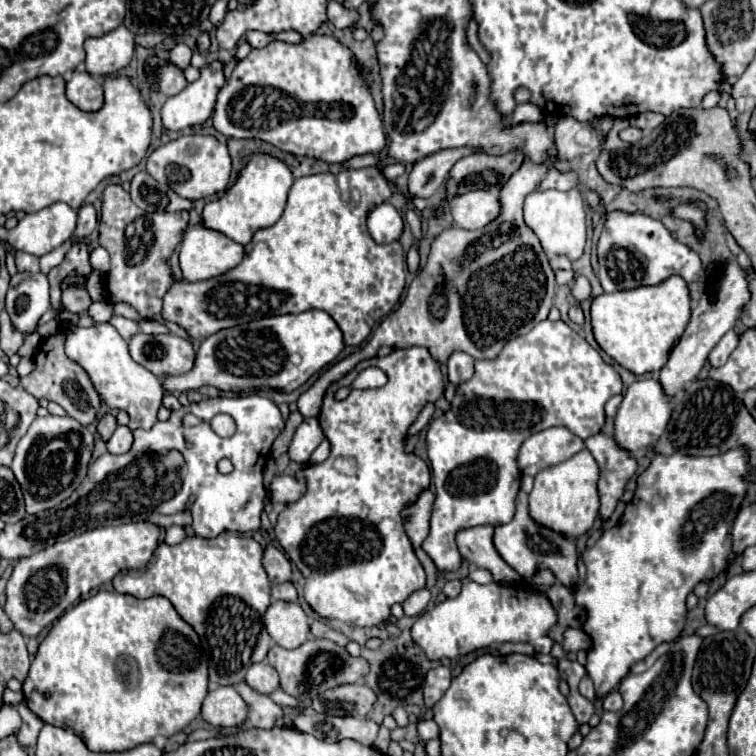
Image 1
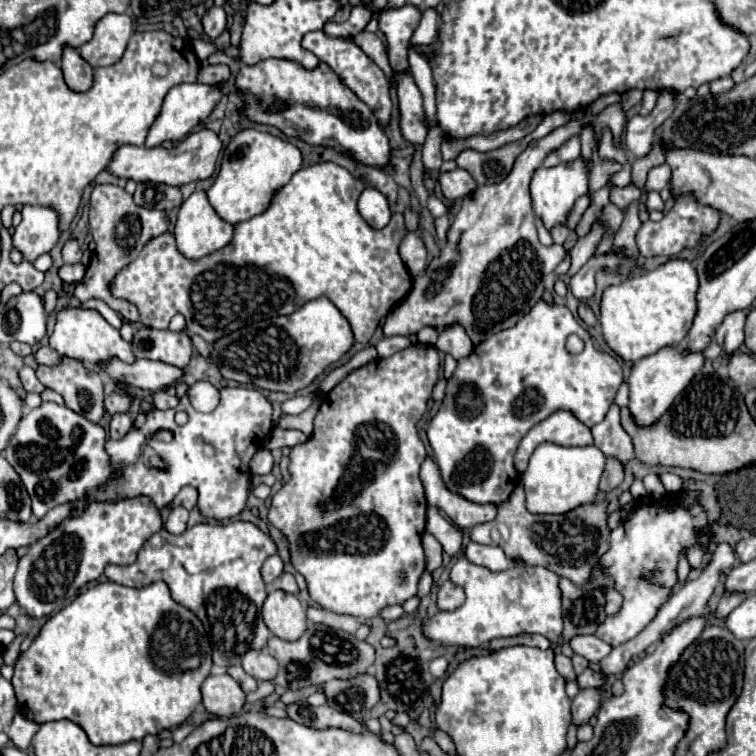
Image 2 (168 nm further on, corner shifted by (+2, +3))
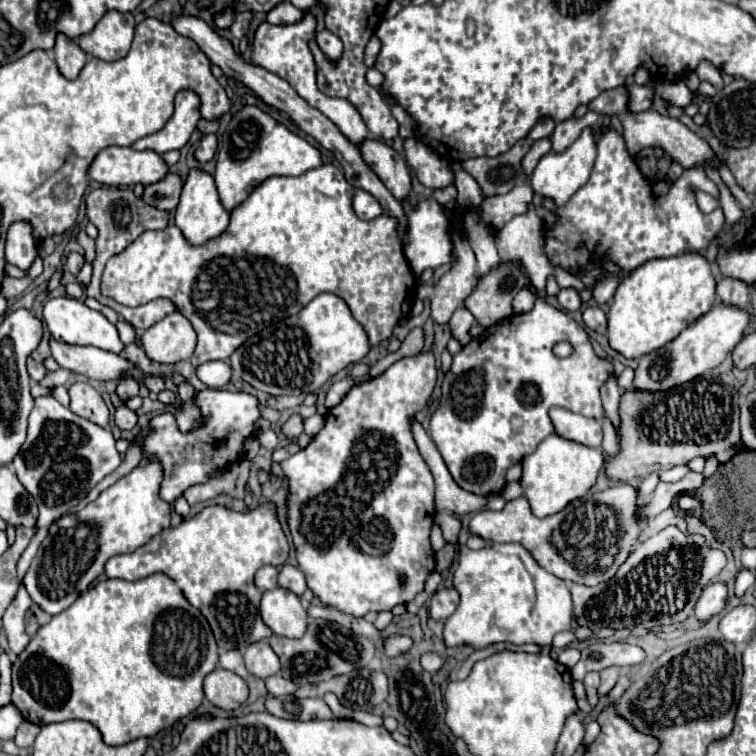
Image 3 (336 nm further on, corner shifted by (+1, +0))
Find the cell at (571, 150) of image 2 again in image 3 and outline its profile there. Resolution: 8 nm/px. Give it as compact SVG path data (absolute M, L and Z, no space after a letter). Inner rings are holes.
M587 111L583 117L569 117L565 121L561 121L553 135L551 135L551 143L553 143L553 151L563 151L567 149L583 131L583 127L587 125L595 125L599 121L599 115L595 111Z

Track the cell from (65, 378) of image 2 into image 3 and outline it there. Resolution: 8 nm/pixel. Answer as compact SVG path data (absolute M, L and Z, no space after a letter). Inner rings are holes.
M73 383L69 387L71 395L71 411L83 419L97 423L99 427L109 427L109 409L103 397L87 383Z

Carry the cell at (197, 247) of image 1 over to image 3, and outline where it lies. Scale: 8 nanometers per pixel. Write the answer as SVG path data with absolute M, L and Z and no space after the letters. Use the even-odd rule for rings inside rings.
M199 167L189 169L189 175L183 183L181 199L179 199L179 205L175 207L175 225L183 231L187 241L191 241L193 245L201 245L201 243L221 235L229 225L229 213L223 209L223 205L219 201L213 177Z

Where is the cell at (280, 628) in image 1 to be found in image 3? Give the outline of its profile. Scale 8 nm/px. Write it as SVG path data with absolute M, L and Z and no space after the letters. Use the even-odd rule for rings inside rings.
M283 587L265 591L259 611L265 625L281 637L299 639L307 629L307 611L303 609L301 599Z

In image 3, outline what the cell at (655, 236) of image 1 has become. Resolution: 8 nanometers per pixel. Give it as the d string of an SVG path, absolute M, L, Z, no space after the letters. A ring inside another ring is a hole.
M561 289L559 291L559 305L567 311L579 311L579 295L575 289Z

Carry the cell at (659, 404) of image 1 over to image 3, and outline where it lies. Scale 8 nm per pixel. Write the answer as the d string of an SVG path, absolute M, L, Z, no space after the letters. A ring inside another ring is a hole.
M717 303L711 311L701 315L693 325L683 329L679 333L679 337L675 337L673 341L669 341L667 345L663 345L657 351L643 355L639 359L639 367L635 371L633 387L645 389L645 391L663 391L663 389L681 385L685 381L691 381L697 375L703 375L705 371L715 369L743 339L749 319L751 317L745 307L731 307L731 305Z

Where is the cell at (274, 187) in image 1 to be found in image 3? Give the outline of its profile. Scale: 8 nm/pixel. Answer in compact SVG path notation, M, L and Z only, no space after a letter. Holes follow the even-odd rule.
M245 105L229 121L223 143L217 153L215 183L219 189L221 203L227 211L237 207L247 199L253 187L263 183L273 175L303 175L309 169L321 165L321 153L311 143L307 143L297 133L289 131L285 125L277 123L271 115L255 105Z

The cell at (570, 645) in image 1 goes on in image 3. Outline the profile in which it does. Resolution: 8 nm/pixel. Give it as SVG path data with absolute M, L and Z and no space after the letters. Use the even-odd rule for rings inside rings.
M591 643L581 649L579 663L571 669L575 681L581 681L589 671L603 671L607 667L633 667L645 659L645 651L629 643Z

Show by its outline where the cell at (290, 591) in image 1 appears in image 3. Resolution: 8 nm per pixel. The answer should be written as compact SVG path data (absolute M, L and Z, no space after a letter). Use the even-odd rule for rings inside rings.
M283 565L281 573L279 573L279 585L297 593L297 595L303 595L307 589L303 571L299 567L293 567L293 565Z

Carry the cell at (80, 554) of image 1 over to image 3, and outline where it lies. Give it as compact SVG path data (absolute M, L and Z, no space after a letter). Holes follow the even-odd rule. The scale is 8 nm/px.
M159 461L137 465L131 473L101 491L95 501L51 525L49 535L39 545L39 551L23 579L31 599L51 615L61 613L103 573L109 557L133 553L159 531L167 529L171 521L171 505L159 497L161 481L163 467Z

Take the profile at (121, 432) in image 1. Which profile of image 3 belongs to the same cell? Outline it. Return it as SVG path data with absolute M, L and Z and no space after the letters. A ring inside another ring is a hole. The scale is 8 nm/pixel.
M121 405L115 413L115 425L121 429L121 431L131 431L135 429L137 425L137 413L131 411L127 405Z

